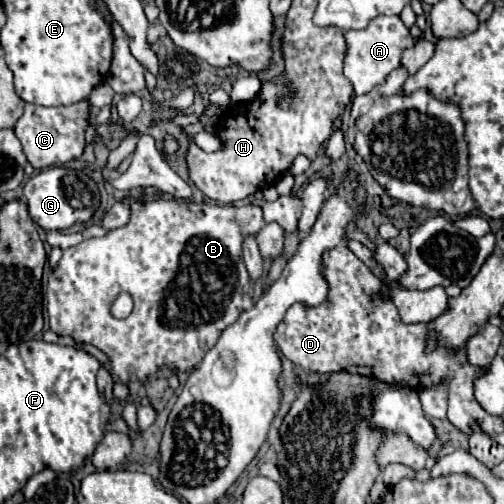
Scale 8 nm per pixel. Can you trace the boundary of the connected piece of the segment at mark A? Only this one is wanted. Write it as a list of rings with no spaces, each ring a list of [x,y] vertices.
[[[380,15],[368,23],[366,29],[360,31],[346,31],[346,57],[344,57],[344,75],[354,85],[356,95],[370,93],[376,85],[382,85],[390,71],[400,67],[402,51],[414,45],[414,39],[408,27],[402,23],[398,15],[386,17]]]

